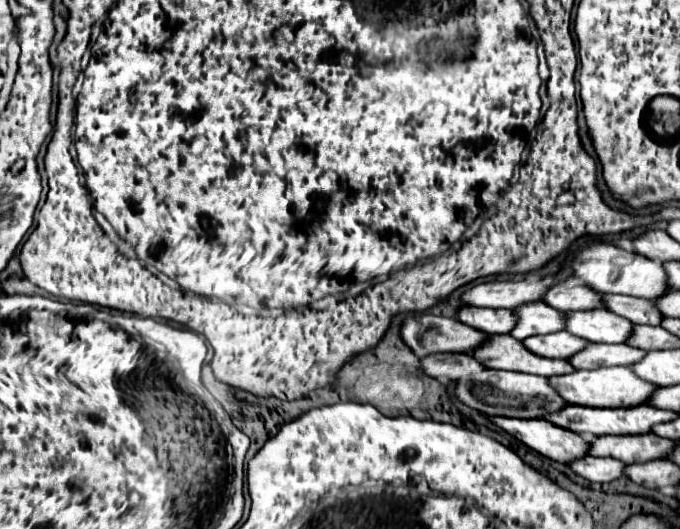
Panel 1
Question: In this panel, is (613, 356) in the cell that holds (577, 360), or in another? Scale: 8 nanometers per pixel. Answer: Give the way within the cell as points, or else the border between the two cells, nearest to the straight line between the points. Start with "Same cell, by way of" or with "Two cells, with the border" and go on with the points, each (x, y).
Same cell, by way of (595, 355)

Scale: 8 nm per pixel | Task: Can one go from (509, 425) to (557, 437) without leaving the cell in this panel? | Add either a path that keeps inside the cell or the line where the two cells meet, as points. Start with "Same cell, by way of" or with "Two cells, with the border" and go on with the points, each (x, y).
Same cell, by way of (533, 429)

